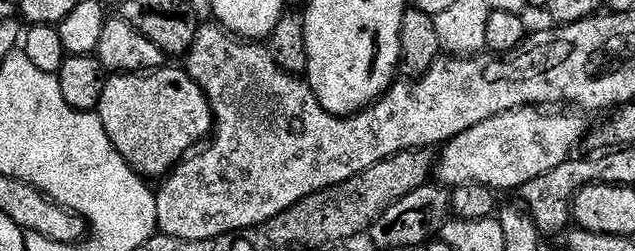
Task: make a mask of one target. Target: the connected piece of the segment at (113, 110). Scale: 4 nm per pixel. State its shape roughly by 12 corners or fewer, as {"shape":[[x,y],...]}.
{"shape":[[185,68],[107,76],[116,151],[165,178],[214,128]]}

